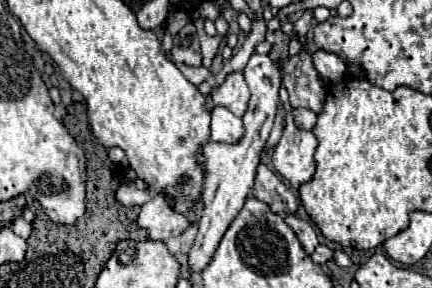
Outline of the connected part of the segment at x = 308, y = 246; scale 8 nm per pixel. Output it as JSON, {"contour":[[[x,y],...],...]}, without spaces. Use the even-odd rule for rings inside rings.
{"contour":[[[285,214],[285,222],[295,230],[295,234],[297,234],[297,238],[299,238],[299,242],[303,244],[305,252],[311,254],[311,250],[315,250],[315,246],[319,244],[313,226],[311,226],[309,222],[301,220],[297,214]]]}

